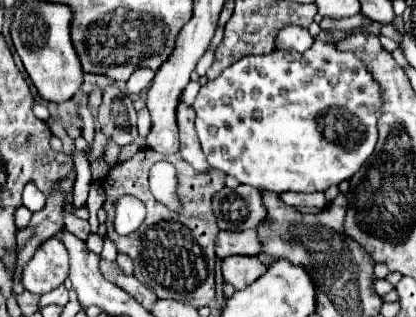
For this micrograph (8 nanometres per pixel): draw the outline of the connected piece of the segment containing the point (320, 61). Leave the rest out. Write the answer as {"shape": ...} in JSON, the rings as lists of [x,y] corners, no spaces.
{"shape":[[[314,42],[306,52],[294,52],[294,50],[274,50],[270,54],[262,54],[262,56],[244,56],[242,60],[234,62],[230,68],[226,68],[216,80],[206,82],[200,88],[200,94],[194,102],[194,112],[196,112],[196,132],[200,136],[200,144],[202,150],[206,154],[206,160],[212,168],[234,176],[240,184],[248,184],[258,188],[260,192],[324,192],[330,186],[338,186],[344,180],[350,180],[360,168],[362,164],[370,158],[370,154],[374,152],[376,140],[378,140],[378,118],[382,114],[382,90],[378,86],[378,82],[372,78],[372,74],[368,72],[368,68],[362,64],[362,60],[358,60],[352,52],[338,52],[334,44],[330,42]]]}

